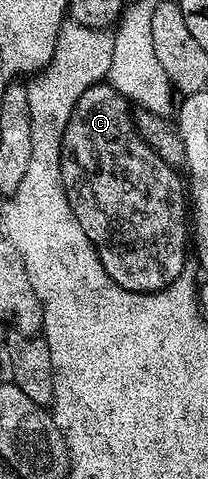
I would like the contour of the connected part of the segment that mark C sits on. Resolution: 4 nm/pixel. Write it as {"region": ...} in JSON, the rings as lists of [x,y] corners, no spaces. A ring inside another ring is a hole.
{"region":[[[108,81],[89,86],[87,92],[83,92],[83,96],[79,96],[79,100],[67,120],[67,128],[63,132],[63,140],[61,141],[61,179],[65,185],[65,195],[69,201],[69,206],[75,212],[75,220],[79,220],[79,228],[83,228],[83,232],[87,232],[87,240],[91,240],[91,244],[95,248],[95,252],[99,256],[103,268],[109,273],[109,278],[115,280],[115,284],[119,284],[131,292],[150,294],[153,290],[166,290],[180,274],[186,273],[185,245],[188,242],[190,245],[191,242],[190,235],[189,238],[185,235],[185,218],[187,222],[187,186],[183,181],[182,175],[180,178],[177,175],[180,173],[174,167],[168,166],[153,151],[141,133],[138,132],[134,115],[131,113],[131,110],[129,114],[129,109],[131,109],[129,99],[123,97],[114,86],[110,86]]]}

